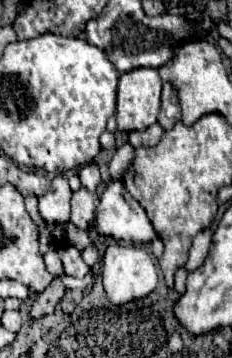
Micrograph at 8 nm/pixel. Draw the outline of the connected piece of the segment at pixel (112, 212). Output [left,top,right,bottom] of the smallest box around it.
[92,180,156,244]

